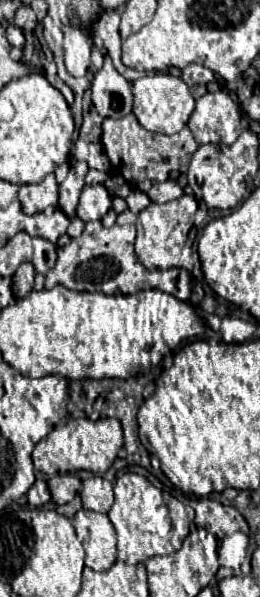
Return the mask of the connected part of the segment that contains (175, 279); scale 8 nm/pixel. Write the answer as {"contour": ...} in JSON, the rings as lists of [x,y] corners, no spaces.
{"contour":[[[130,211],[118,215],[116,225],[106,229],[102,221],[86,223],[80,237],[72,239],[66,247],[58,249],[58,261],[54,269],[46,273],[46,287],[64,285],[74,291],[100,291],[106,295],[130,295],[142,289],[162,289],[174,299],[188,301],[192,293],[192,277],[184,269],[164,269],[164,271],[148,271],[136,257],[134,251],[136,237],[136,219]]]}

